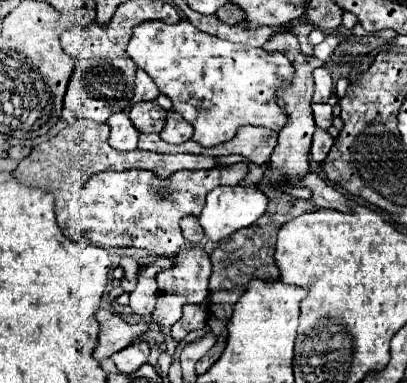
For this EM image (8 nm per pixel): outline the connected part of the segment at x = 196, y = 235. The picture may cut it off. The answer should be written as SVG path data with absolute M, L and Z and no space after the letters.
M184 217L182 219L182 233L184 233L184 237L188 239L188 241L192 241L192 243L198 243L198 241L202 241L202 237L204 237L204 229L200 227L200 223L198 223L198 219L196 217Z

